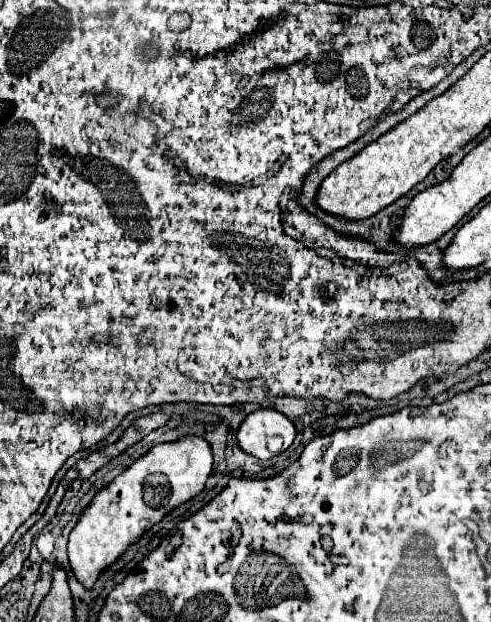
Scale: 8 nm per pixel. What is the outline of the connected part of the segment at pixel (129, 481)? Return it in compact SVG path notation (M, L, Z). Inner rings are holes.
M186 434L176 442L164 442L150 448L118 474L116 480L100 488L70 532L68 558L76 578L86 588L92 588L98 574L136 542L144 530L204 488L206 478L212 472L212 462L212 446L202 436Z

